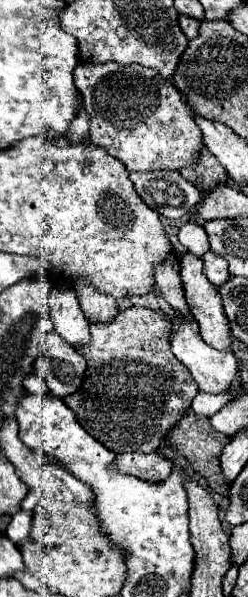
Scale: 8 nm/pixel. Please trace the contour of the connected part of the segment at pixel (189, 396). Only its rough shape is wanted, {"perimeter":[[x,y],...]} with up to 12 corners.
{"perimeter":[[167,319],[89,321],[65,397],[113,453],[155,451],[199,391]]}

